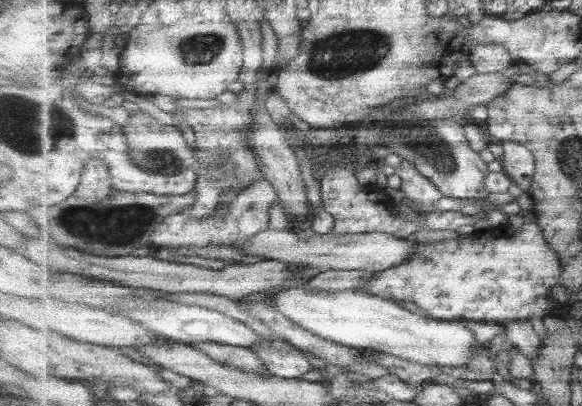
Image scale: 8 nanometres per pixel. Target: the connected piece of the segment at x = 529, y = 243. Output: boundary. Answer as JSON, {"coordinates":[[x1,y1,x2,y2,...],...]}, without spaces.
{"coordinates":[[536,222,523,224,512,236,493,235,488,228,447,241,418,243,406,262,374,273,367,283,356,290,367,290,372,296,397,301,410,308,422,308,418,311,428,312,430,318,436,320,474,320,506,328,509,322,515,320,552,315,546,310,556,304,556,300,552,298,552,288,561,282,563,271,559,254,548,244,542,227]]}

